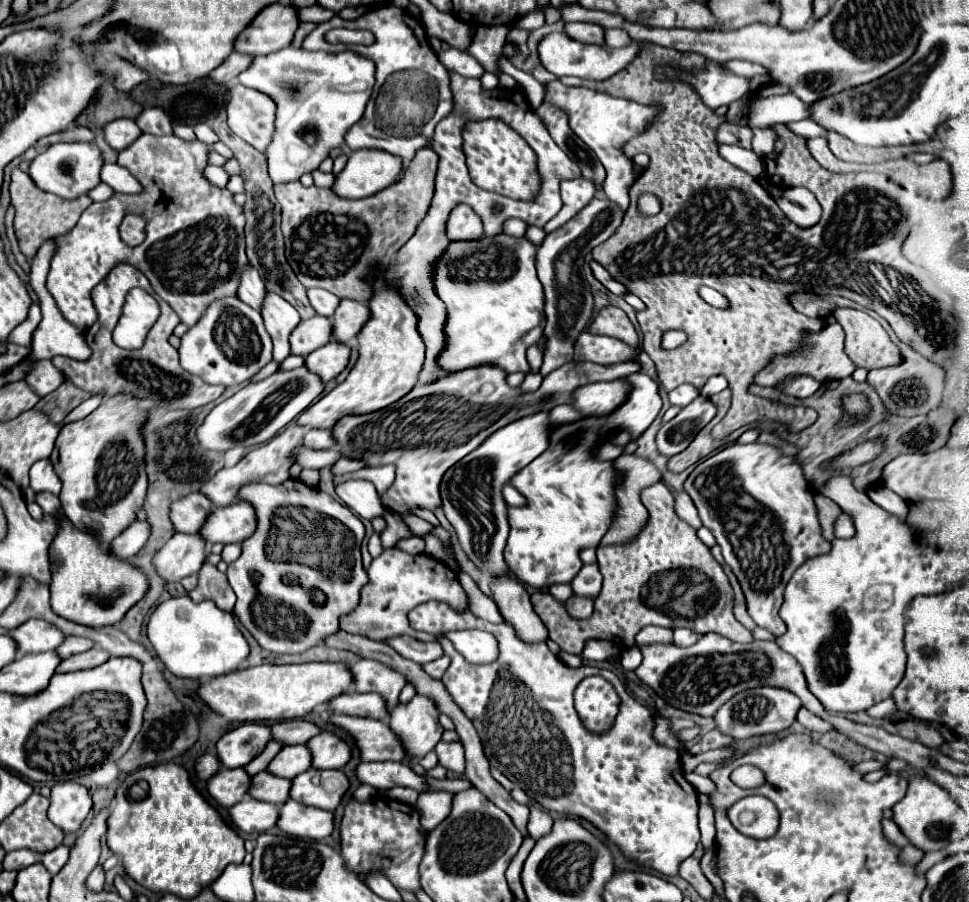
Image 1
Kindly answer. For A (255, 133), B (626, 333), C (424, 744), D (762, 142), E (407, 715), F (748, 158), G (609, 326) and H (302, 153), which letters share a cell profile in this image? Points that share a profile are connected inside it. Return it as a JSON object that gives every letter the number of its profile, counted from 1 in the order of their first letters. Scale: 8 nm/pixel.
{"A":1,"B":2,"C":3,"D":4,"E":3,"F":5,"G":2,"H":6}

